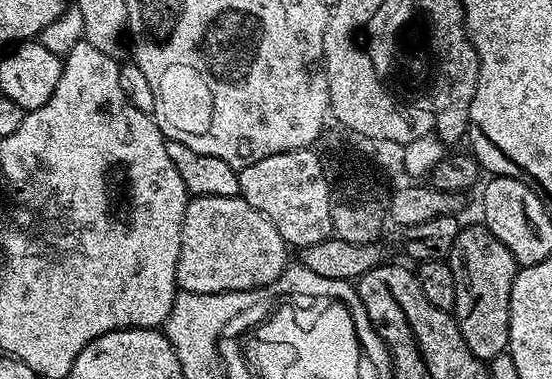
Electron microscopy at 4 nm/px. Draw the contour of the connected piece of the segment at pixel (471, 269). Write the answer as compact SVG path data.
M476 222L460 227L457 242L447 255L447 264L453 270L453 282L457 282L457 302L453 315L465 338L465 346L473 350L478 360L490 362L497 354L508 351L509 318L511 317L511 291L517 265L509 246L489 231L487 225Z

